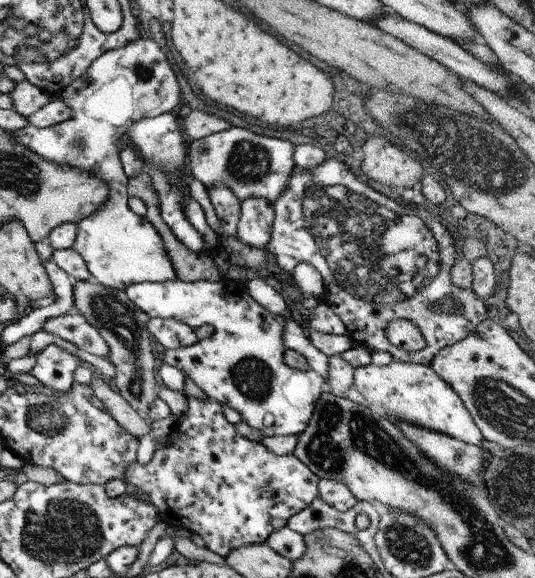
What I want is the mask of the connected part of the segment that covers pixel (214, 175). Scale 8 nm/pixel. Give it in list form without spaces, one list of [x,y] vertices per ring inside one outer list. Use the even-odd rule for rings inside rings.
[[[228,127],[223,131],[188,142],[188,166],[193,178],[201,182],[205,188],[212,183],[222,183],[232,190],[239,202],[248,197],[262,197],[268,202],[273,200],[284,190],[289,174],[295,164],[292,160],[292,144],[288,140],[258,135],[246,128]]]

